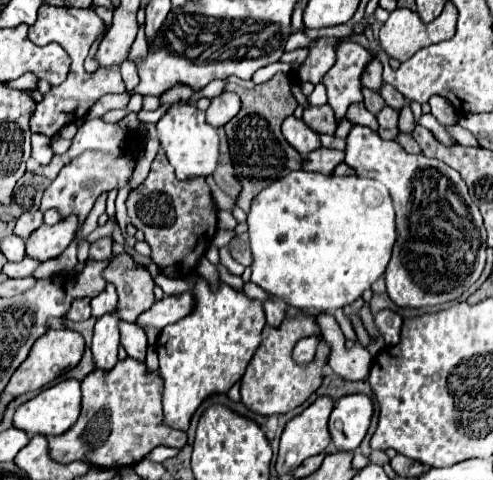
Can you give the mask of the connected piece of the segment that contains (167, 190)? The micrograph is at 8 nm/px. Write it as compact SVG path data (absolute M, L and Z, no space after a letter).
M162 150L156 154L148 178L128 194L126 208L130 222L144 232L144 240L152 246L152 260L168 278L186 278L216 234L216 206L206 180L178 180Z

